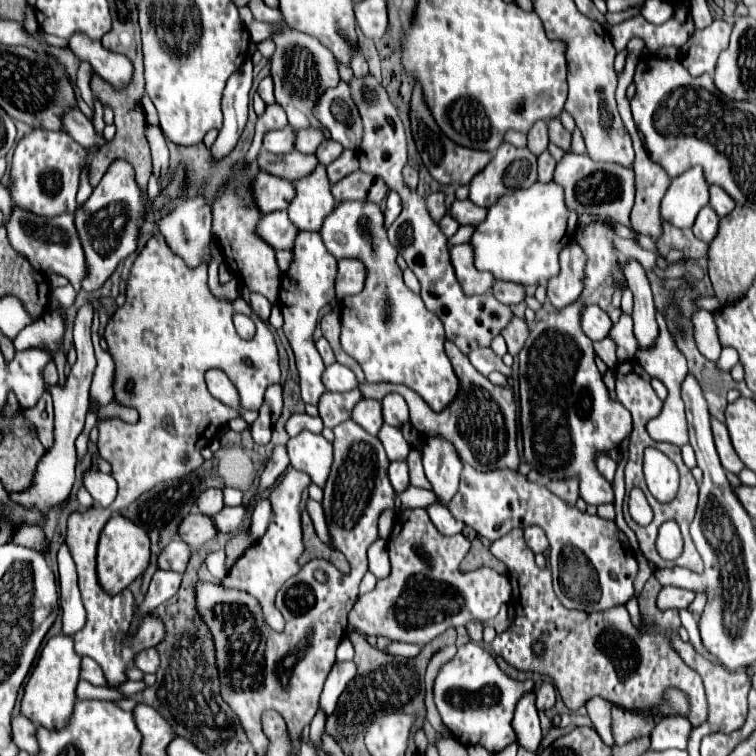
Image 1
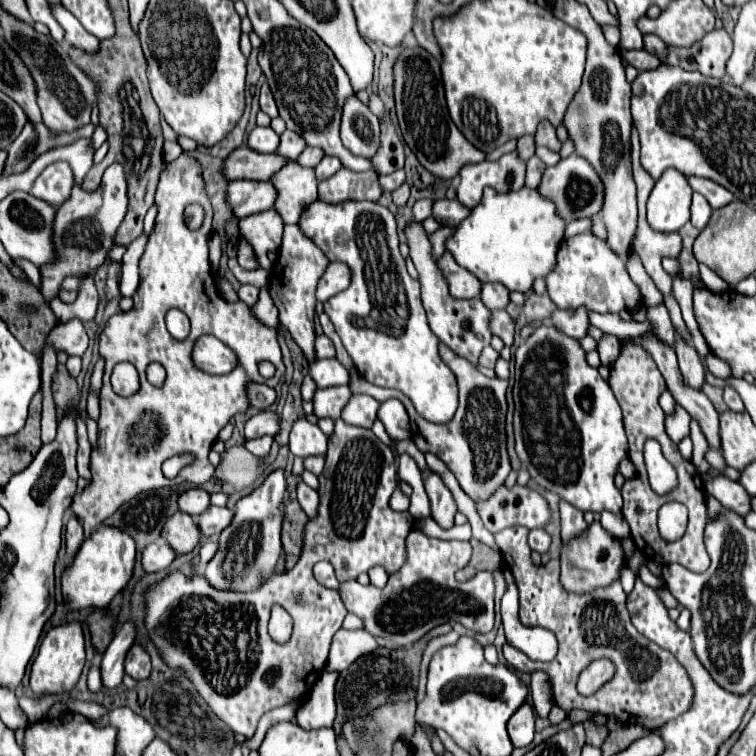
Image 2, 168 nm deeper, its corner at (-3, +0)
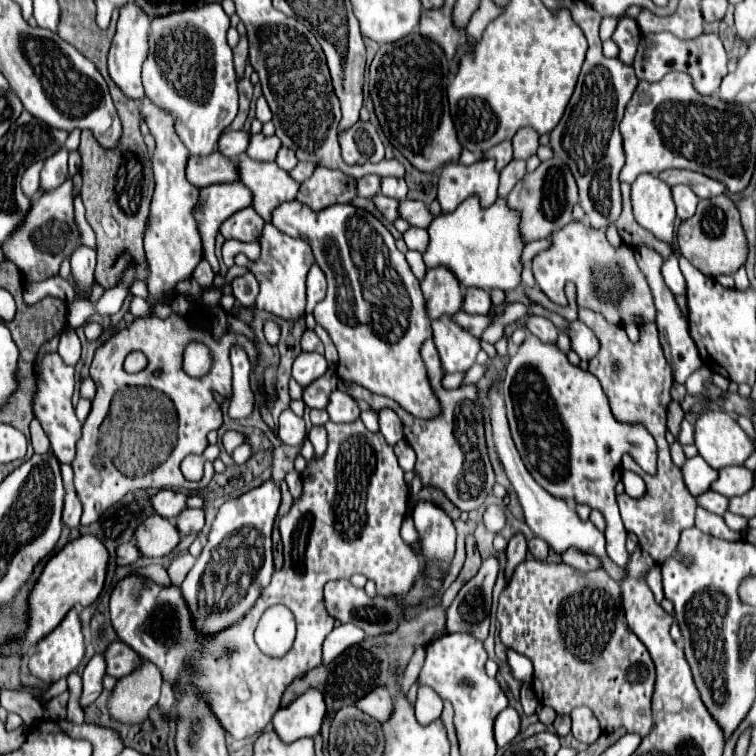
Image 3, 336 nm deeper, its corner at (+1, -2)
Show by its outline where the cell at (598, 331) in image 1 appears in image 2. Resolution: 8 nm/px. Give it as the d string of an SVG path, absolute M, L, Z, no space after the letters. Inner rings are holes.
M576 308L576 310L554 310L552 324L556 330L570 338L582 338L588 332L588 310Z

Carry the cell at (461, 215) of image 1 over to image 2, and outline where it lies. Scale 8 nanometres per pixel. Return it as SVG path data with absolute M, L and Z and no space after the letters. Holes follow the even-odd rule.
M436 200L432 204L432 218L442 226L458 226L468 216L468 208L462 208L456 200Z

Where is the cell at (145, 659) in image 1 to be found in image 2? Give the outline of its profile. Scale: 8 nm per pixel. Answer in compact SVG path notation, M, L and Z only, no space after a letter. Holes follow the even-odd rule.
M134 644L128 654L126 654L126 662L124 662L124 672L128 676L132 676L134 680L146 680L150 676L150 656L146 654L146 650L140 644Z

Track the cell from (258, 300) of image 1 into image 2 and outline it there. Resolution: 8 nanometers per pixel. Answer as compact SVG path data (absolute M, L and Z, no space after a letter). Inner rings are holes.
M244 284L244 286L240 286L238 296L240 296L240 300L246 302L248 306L254 306L254 304L256 304L256 298L258 298L258 288L256 288L256 286L250 286L250 284Z

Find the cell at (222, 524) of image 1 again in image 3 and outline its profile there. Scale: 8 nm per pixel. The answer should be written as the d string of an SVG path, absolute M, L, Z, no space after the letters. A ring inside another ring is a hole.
M186 508L182 510L182 514L176 518L176 526L180 528L182 536L190 536L190 534L198 534L204 528L204 510L194 510L194 508Z

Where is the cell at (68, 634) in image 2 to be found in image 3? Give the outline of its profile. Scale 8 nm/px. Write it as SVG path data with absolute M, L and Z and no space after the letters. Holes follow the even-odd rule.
M70 610L66 618L44 636L30 656L30 672L52 684L60 678L68 678L84 658L84 636L76 610Z

